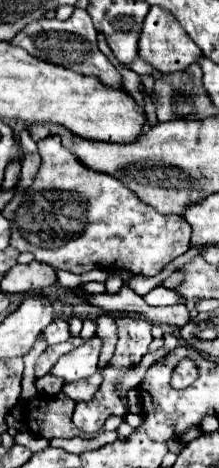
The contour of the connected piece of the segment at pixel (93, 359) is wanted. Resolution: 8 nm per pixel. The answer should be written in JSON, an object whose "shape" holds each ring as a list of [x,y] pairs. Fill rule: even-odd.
{"shape":[[[92,337],[84,345],[62,355],[58,363],[52,367],[52,373],[64,377],[66,383],[76,381],[76,379],[86,379],[94,375],[98,369],[100,349],[102,349],[102,341],[98,337]]]}

